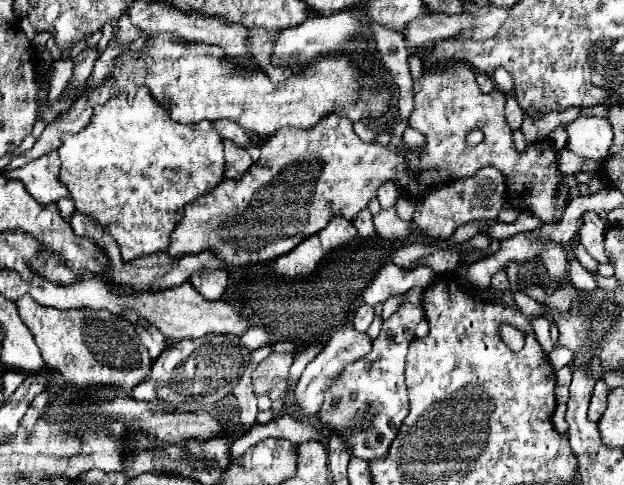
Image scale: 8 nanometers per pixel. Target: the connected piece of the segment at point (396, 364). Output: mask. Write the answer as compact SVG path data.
M404 304L382 324L372 352L346 366L338 380L326 390L318 420L328 432L342 436L346 440L346 446L352 450L352 456L356 458L362 458L366 462L382 458L396 438L402 420L408 416L404 358L408 352L408 344L414 338L414 330L422 318L422 306Z

